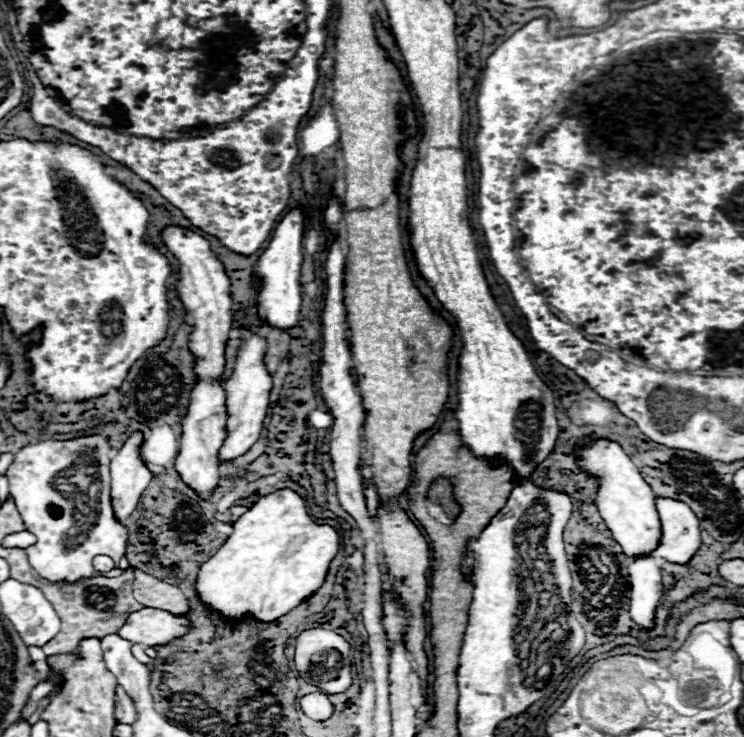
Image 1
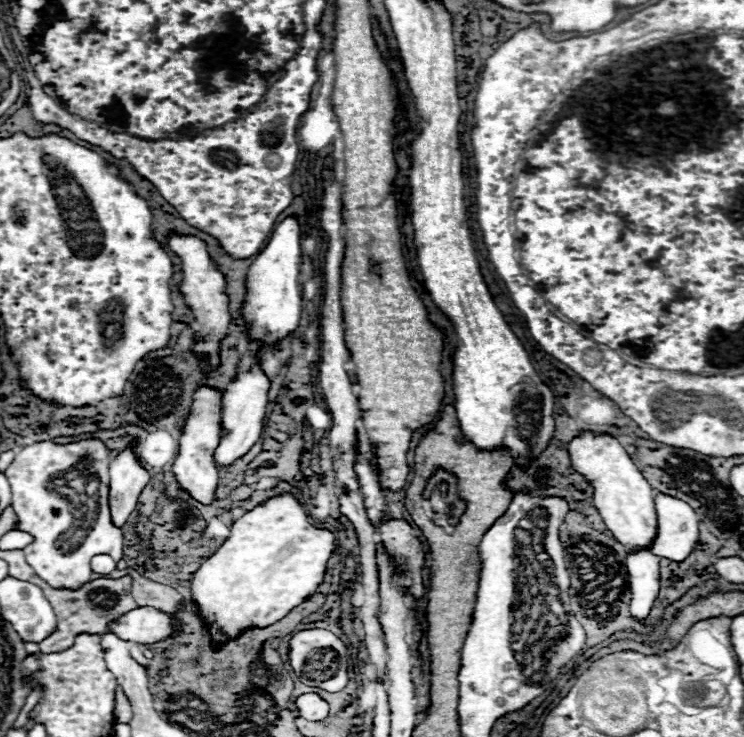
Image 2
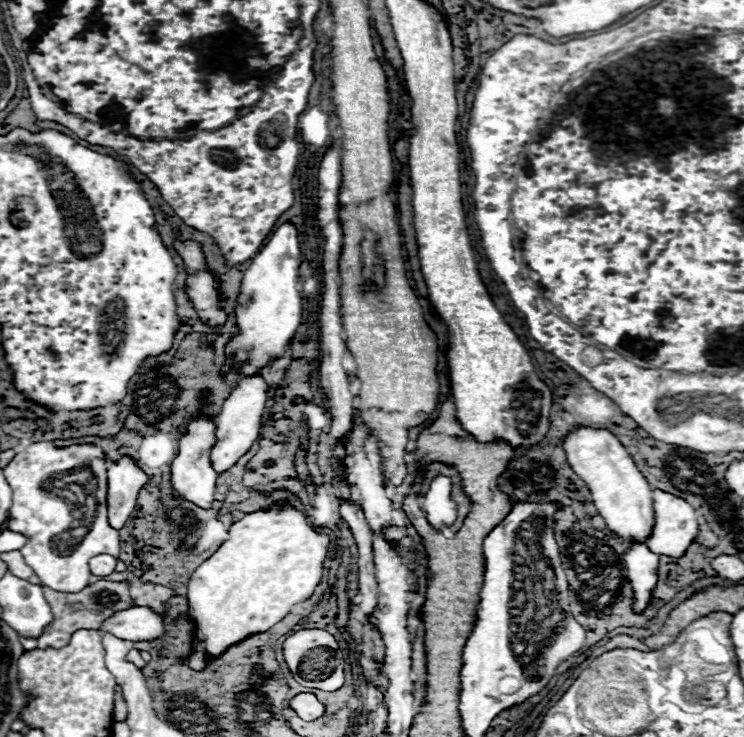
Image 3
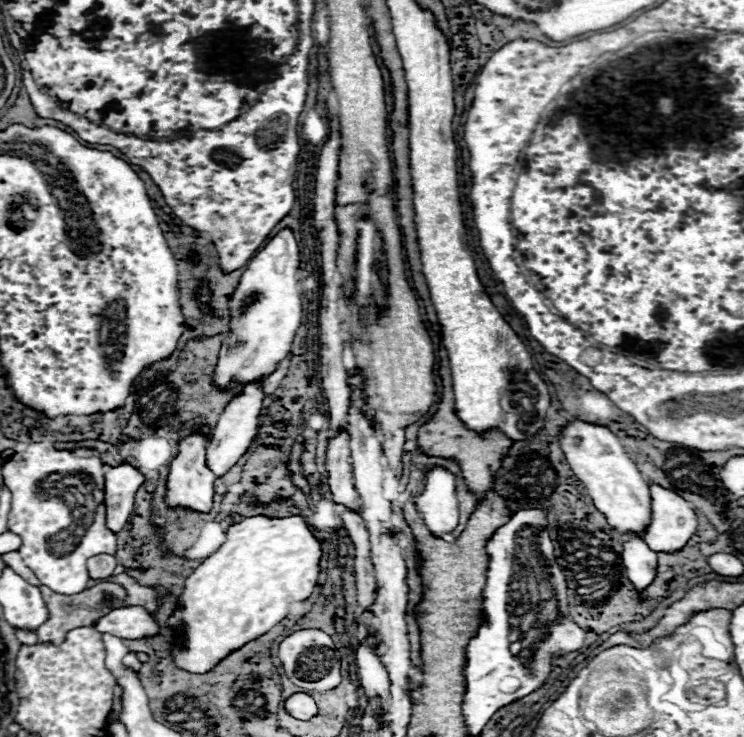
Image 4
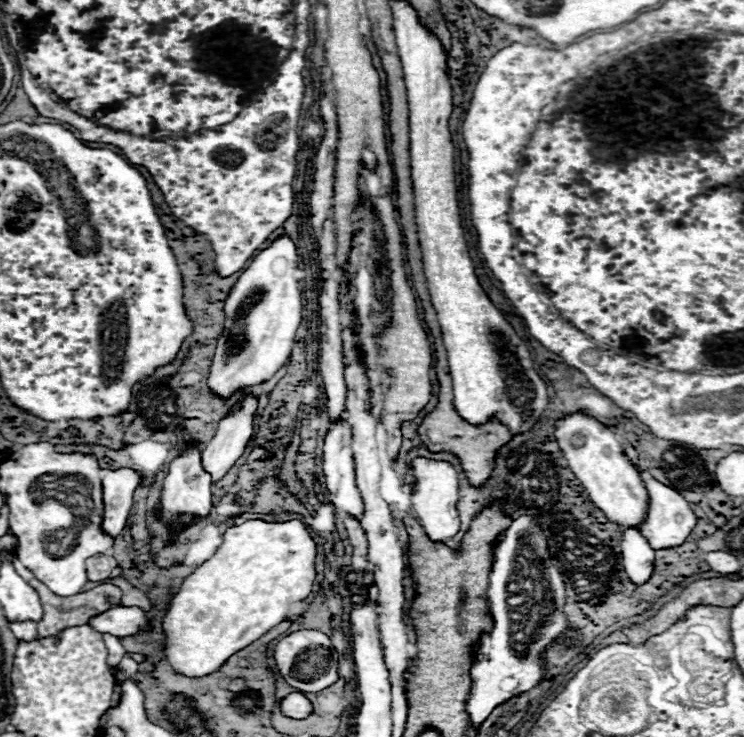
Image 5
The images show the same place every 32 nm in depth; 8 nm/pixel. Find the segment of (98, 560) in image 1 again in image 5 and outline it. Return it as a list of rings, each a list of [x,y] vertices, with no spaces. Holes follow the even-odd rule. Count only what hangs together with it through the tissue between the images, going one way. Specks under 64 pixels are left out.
[[[98,554],[98,556],[92,556],[90,560],[86,560],[86,574],[88,574],[90,582],[106,580],[114,568],[116,568],[116,560],[106,554]]]

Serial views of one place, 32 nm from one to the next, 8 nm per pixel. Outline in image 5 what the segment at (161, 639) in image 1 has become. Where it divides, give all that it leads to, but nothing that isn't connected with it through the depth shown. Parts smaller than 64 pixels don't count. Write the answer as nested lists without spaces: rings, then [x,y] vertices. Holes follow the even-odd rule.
[[[116,606],[116,608],[110,608],[94,618],[90,618],[88,622],[94,630],[98,632],[108,632],[112,636],[132,636],[140,630],[146,628],[146,618],[144,618],[144,612],[140,608],[134,608],[134,606]]]

